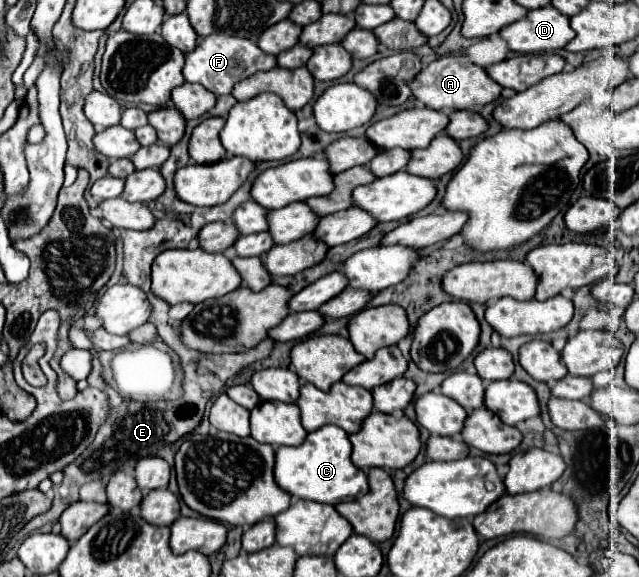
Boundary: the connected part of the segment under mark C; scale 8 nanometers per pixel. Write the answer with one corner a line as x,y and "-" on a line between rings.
324,425
308,433
306,441
298,447
276,449
276,483
298,499
336,505
346,499
356,499
368,493
368,479
362,469
350,461
352,445
348,433
336,425

